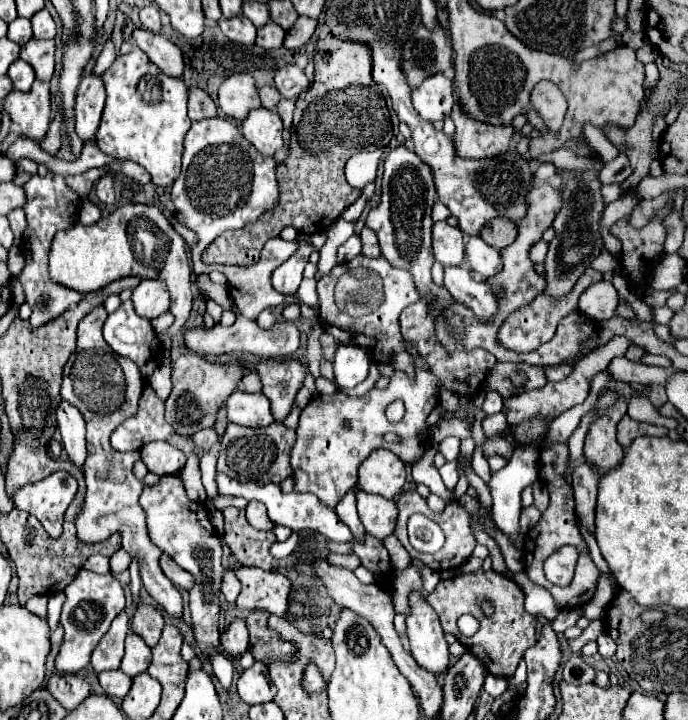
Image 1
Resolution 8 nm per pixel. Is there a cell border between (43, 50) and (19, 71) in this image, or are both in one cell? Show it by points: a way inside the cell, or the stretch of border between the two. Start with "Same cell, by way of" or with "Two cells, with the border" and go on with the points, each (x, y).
Two cells, with the border (20, 58), (23, 59), (23, 61), (29, 63), (31, 67), (33, 67), (33, 71), (35, 71), (36, 73), (36, 78)

